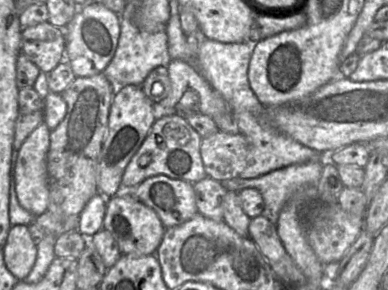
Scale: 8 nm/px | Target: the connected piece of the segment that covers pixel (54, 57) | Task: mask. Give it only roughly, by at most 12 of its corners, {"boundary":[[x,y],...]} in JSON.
{"boundary":[[22,28],[21,53],[49,74],[65,59],[64,30]]}

